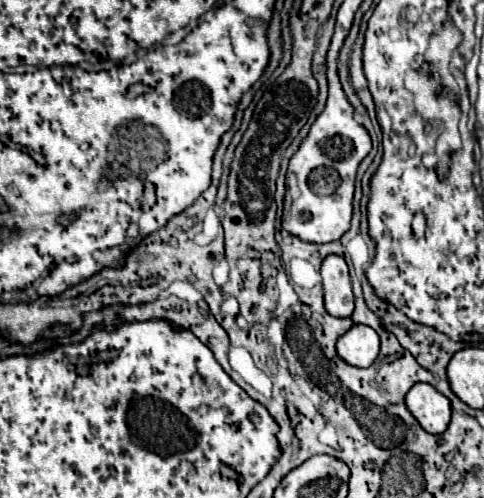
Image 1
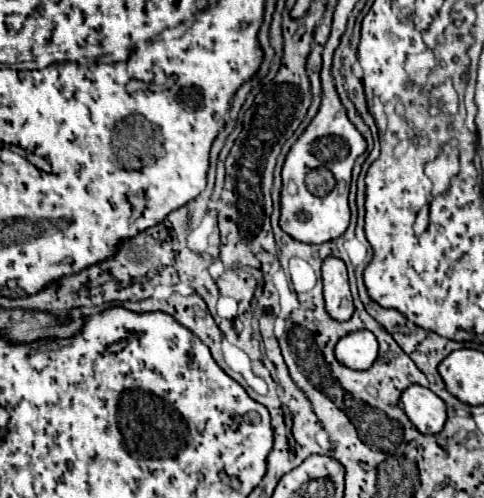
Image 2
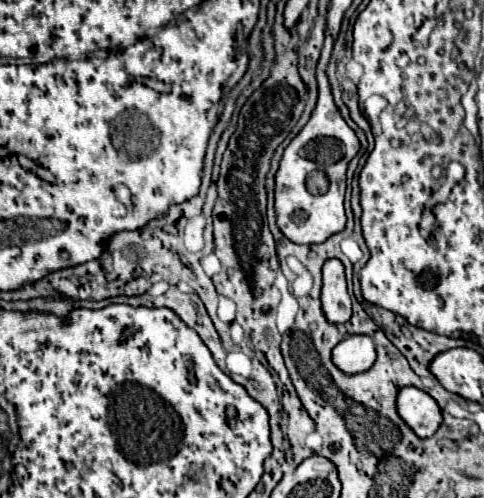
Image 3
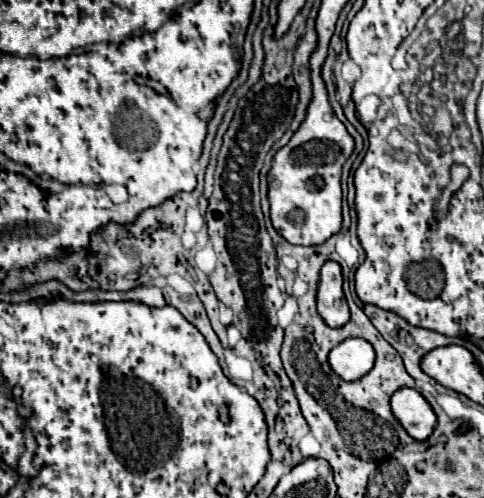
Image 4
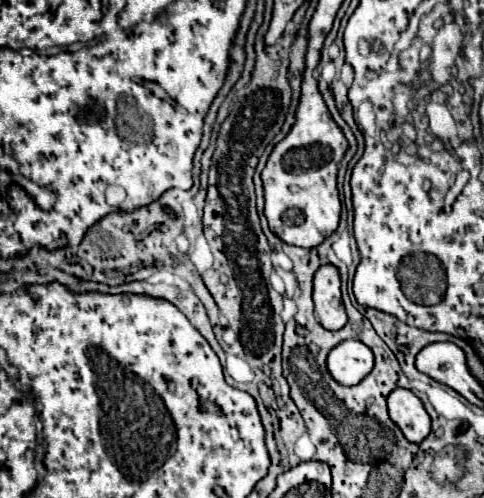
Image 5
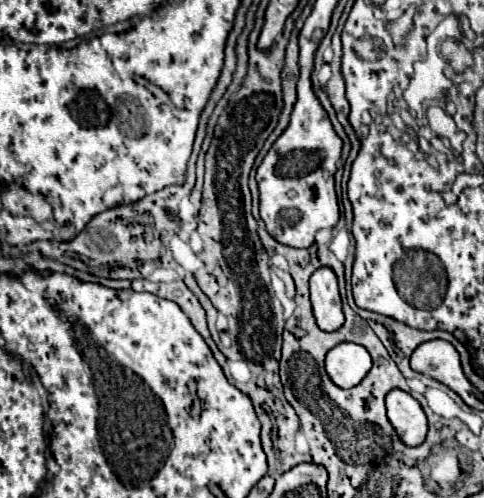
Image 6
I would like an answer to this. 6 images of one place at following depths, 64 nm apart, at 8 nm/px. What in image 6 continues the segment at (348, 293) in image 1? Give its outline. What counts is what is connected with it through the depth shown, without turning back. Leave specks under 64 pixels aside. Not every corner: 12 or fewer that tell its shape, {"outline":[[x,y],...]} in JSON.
{"outline":[[330,268],[310,276],[320,330],[344,324],[338,280]]}

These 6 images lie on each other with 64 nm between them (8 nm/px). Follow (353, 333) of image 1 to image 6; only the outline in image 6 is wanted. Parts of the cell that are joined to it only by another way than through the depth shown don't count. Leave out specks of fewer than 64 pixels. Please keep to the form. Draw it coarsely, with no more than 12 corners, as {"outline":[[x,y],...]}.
{"outline":[[344,342],[326,354],[326,372],[338,388],[368,374],[372,358]]}

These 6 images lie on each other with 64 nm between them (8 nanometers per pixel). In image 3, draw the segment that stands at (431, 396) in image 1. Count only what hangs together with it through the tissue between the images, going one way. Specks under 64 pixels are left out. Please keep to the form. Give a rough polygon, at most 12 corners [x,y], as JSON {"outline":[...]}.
{"outline":[[414,386],[398,392],[396,410],[418,438],[442,424],[434,398]]}

